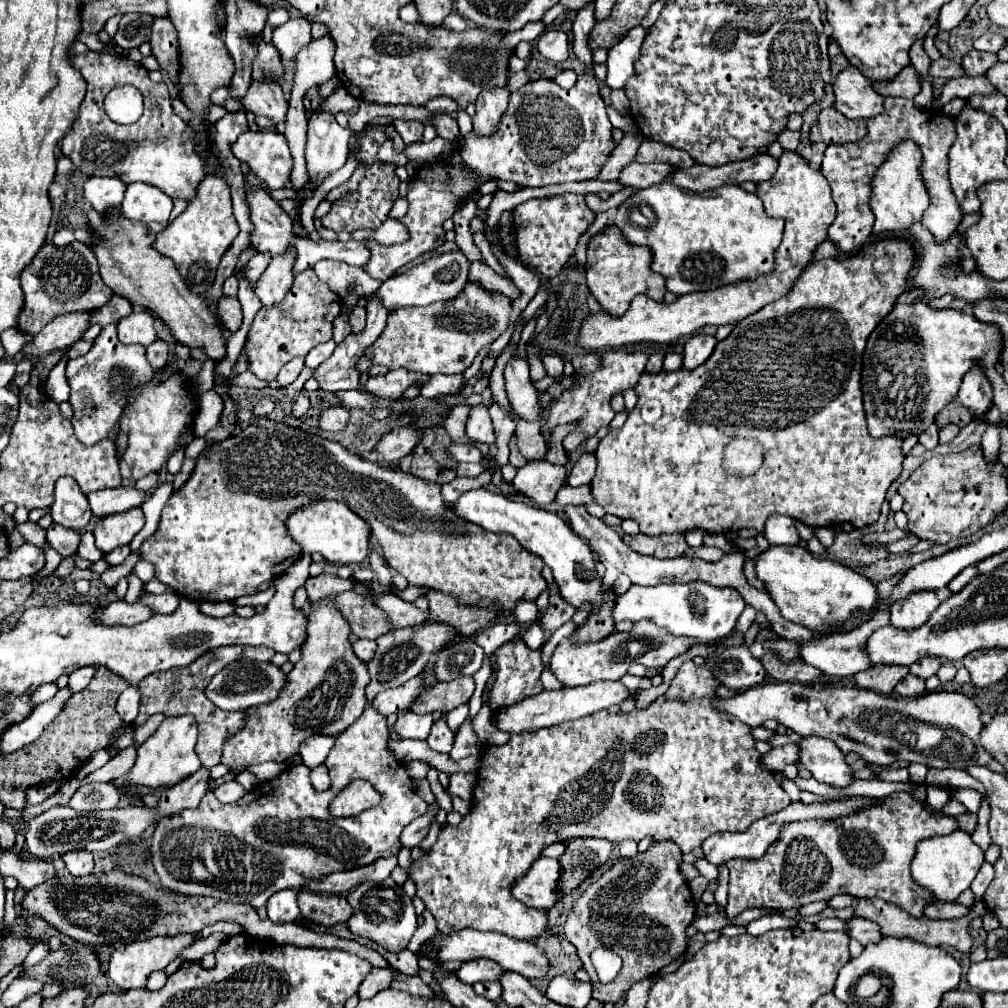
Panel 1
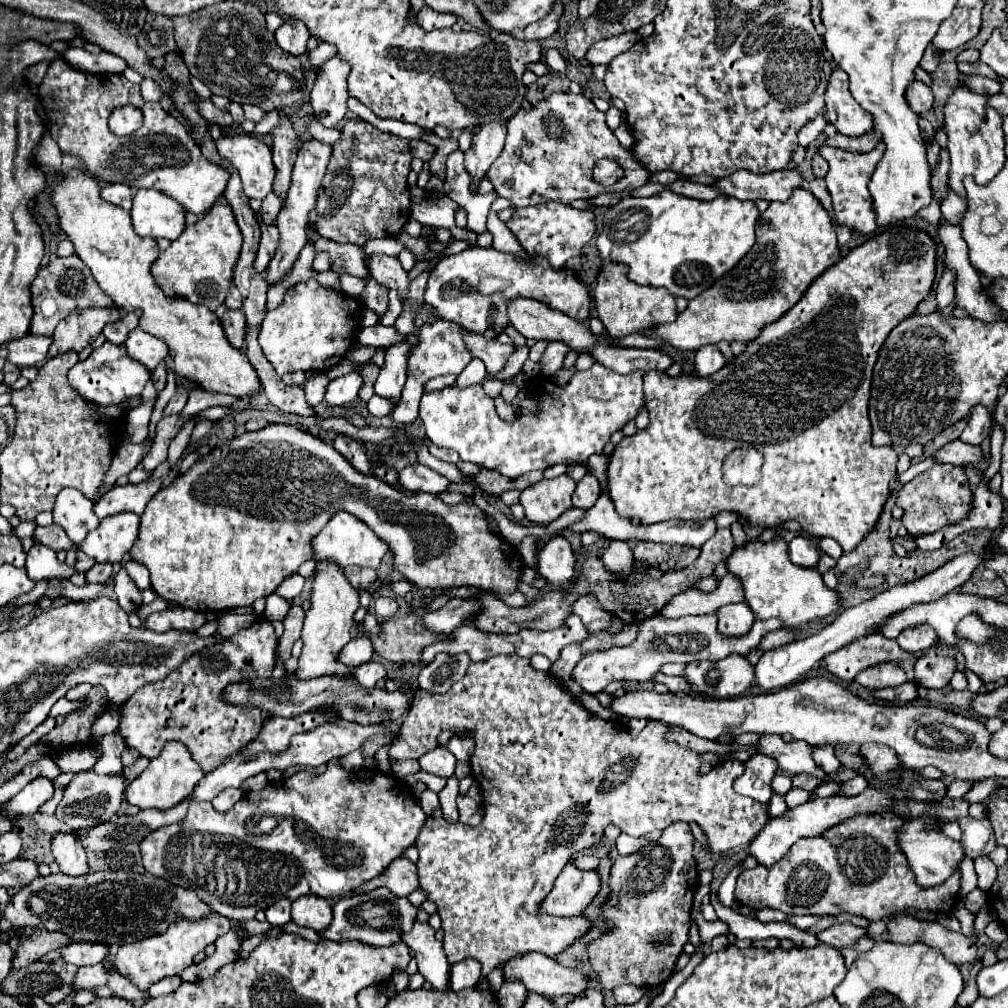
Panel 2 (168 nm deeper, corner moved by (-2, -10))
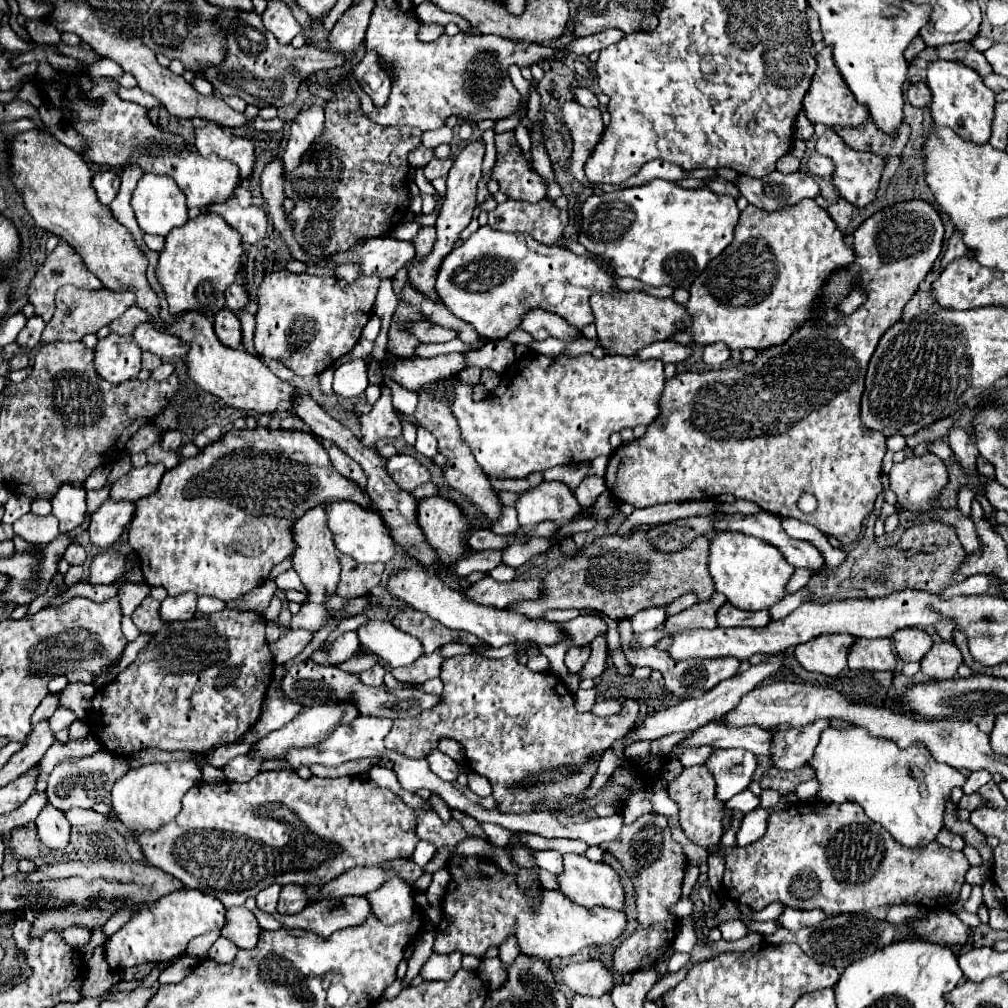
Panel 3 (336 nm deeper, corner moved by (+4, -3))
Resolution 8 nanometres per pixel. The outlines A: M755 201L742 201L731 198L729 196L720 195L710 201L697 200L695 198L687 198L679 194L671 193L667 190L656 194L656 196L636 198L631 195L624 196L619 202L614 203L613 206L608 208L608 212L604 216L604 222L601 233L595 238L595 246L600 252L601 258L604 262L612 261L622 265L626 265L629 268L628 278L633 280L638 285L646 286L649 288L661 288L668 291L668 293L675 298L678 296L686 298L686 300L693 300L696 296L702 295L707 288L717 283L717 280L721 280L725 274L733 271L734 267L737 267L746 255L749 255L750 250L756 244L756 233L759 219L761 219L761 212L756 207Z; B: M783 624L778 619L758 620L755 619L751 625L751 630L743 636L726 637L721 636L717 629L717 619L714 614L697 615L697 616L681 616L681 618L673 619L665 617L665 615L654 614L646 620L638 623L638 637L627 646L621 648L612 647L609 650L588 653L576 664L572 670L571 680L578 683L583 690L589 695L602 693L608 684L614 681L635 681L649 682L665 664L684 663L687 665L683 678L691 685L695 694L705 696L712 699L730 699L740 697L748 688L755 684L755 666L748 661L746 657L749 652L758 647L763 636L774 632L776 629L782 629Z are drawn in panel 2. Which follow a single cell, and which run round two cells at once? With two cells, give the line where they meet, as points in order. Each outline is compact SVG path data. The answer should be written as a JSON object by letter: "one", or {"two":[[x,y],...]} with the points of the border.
{"A":"one","B":{"two":[[745,656],[734,652],[720,659],[699,659],[691,661],[687,665]]}}

